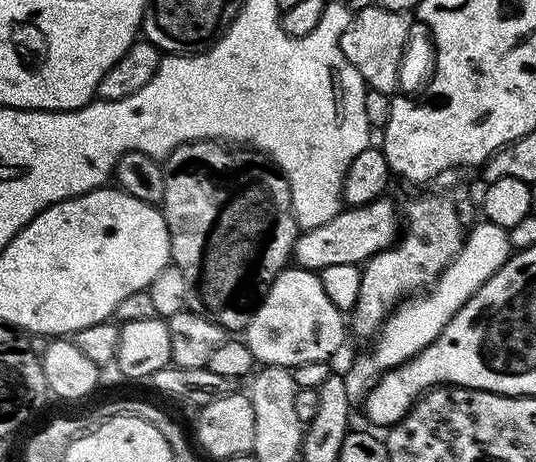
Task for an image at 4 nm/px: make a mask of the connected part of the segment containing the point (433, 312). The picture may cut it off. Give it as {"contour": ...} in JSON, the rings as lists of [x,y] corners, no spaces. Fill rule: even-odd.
{"contour":[[[483,220],[481,224],[475,229],[473,226],[467,232],[465,245],[456,255],[456,259],[452,259],[448,268],[430,286],[428,295],[414,295],[403,300],[383,321],[381,329],[376,334],[376,340],[373,342],[375,343],[374,354],[371,357],[356,358],[351,363],[350,370],[345,370],[346,386],[355,398],[365,398],[370,386],[374,384],[379,375],[404,364],[424,347],[428,347],[428,343],[432,343],[436,335],[444,331],[452,315],[460,311],[462,304],[512,256],[509,232],[496,227],[491,221]]]}

